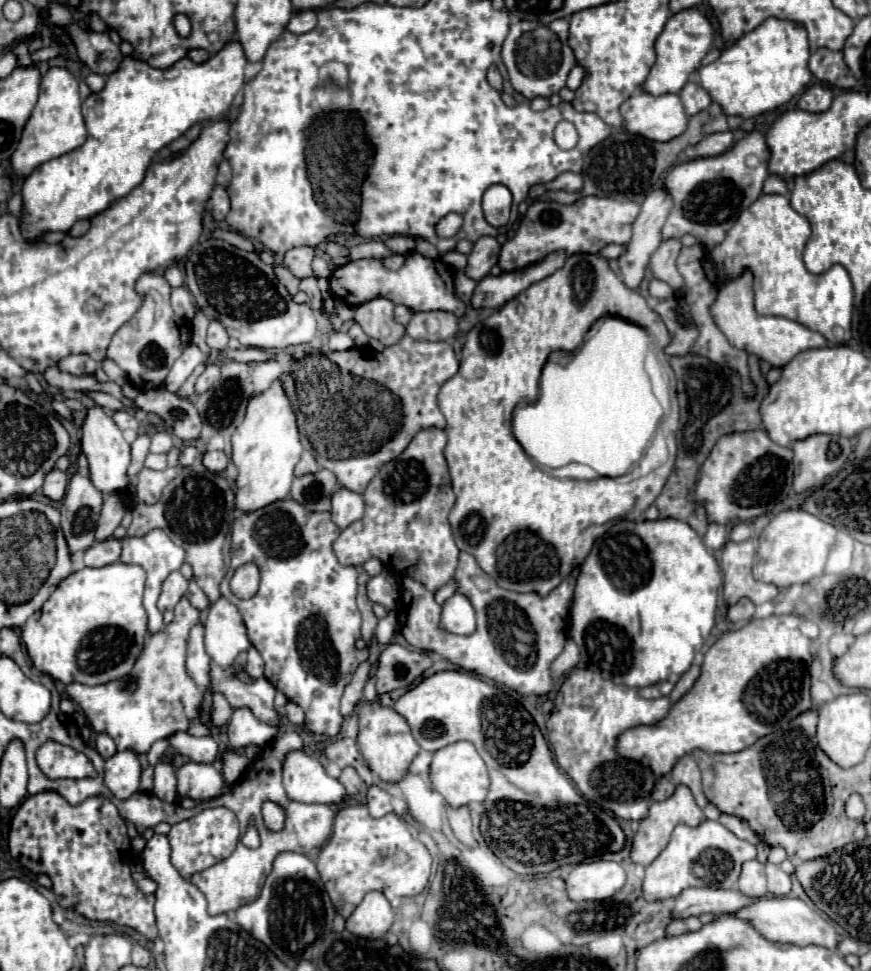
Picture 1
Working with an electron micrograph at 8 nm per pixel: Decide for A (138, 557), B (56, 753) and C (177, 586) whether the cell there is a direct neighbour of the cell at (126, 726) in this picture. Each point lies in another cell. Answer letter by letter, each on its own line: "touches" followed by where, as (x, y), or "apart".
A: touches (158, 631)
B: apart
C: touches (177, 603)

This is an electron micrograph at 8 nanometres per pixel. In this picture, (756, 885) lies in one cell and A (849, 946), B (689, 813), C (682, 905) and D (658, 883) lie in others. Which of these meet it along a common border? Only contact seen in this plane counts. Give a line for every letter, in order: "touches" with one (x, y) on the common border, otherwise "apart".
A: apart
B: apart
C: touches (744, 893)
D: touches (741, 870)

